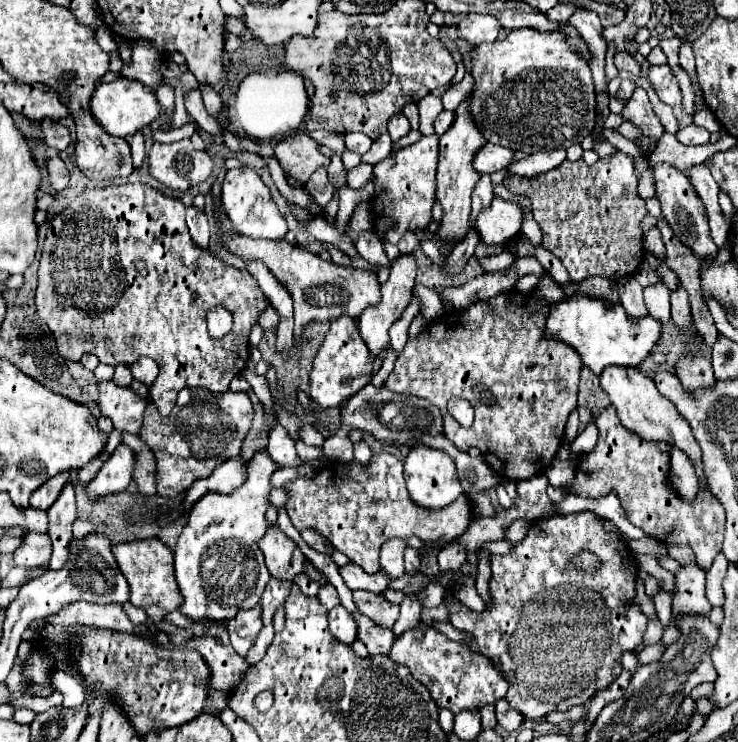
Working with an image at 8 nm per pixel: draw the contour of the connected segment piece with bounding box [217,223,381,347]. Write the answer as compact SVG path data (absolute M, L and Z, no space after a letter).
M217 223L217 233L221 235L227 249L231 249L241 259L259 259L263 261L273 275L289 289L295 307L295 347L301 347L301 335L307 323L311 321L331 321L339 319L341 315L359 317L361 311L367 307L379 305L381 291L375 271L357 269L357 267L343 267L331 261L323 261L317 253L311 253L303 247L291 245L285 239L269 241L269 239L247 239L245 235L227 233Z

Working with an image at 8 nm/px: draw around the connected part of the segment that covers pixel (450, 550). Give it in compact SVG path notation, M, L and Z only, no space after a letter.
M447 545L437 555L437 563L439 563L441 571L459 569L465 561L467 561L467 553L465 553L465 549L461 545Z

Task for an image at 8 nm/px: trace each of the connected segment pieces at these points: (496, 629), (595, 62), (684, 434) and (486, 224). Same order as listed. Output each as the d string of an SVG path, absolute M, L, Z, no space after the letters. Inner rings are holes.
M571 513L561 517L547 517L532 522L527 537L513 545L509 555L491 555L491 579L489 591L493 595L493 607L487 607L483 615L459 607L451 607L451 625L471 633L475 639L469 643L473 651L487 655L499 671L503 671L509 691L507 699L513 709L517 709L527 719L541 719L553 711L567 711L573 705L585 703L595 691L609 687L619 673L621 657L627 651L635 651L641 643L643 627L647 617L633 603L635 581L639 566L636 558L619 535L607 533L597 523L595 513ZM583 549L593 551L601 559L601 571L595 575L581 575L571 569L571 557Z
M577 7L575 13L571 15L569 23L579 31L579 35L583 37L583 41L589 47L589 53L591 53L589 67L591 67L591 73L593 73L595 91L609 95L607 75L605 75L605 51L607 51L607 45L603 41L603 25L599 21L599 15L595 11L585 9L585 7Z
M607 367L607 371L603 371L601 375L601 387L607 391L607 395L611 397L611 403L615 405L621 423L637 433L641 439L645 441L657 441L657 443L667 443L671 447L677 447L681 451L685 451L693 464L696 466L695 471L699 477L699 487L708 486L707 478L703 473L703 465L701 461L702 452L699 443L693 437L691 425L687 423L687 419L677 411L675 403L671 403L667 397L663 397L657 387L655 381L647 375L643 375L639 369L635 367Z
M493 197L491 205L479 213L475 229L479 229L481 241L485 241L487 245L497 245L503 241L511 241L521 233L523 217L525 209L519 203Z

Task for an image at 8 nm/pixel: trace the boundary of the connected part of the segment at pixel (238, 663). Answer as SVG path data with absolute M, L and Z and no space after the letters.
M213 627L205 637L189 641L187 647L195 647L197 651L201 651L203 659L207 659L211 673L215 673L215 681L211 681L211 687L219 691L235 691L249 669L245 657L237 655L237 651L231 647L225 629Z

